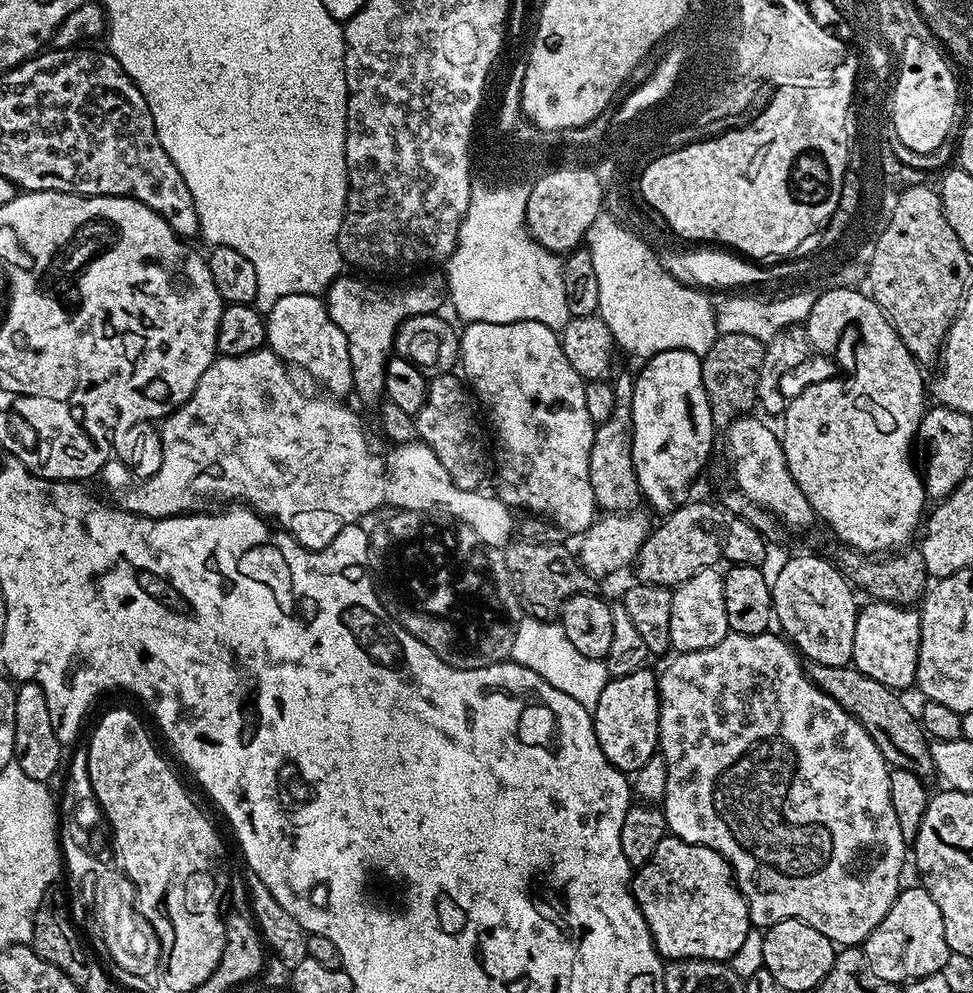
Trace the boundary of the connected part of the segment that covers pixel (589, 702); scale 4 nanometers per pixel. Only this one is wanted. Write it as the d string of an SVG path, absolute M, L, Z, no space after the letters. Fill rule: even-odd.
M535 618L521 619L517 634L513 640L511 659L515 663L526 666L526 670L534 670L538 678L550 682L554 690L562 690L562 694L570 694L574 702L586 709L598 706L598 698L602 698L602 690L608 685L608 665L604 660L586 658L566 638L566 630L559 622L538 620Z

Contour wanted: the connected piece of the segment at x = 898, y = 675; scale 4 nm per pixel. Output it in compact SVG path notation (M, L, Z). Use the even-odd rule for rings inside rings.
M868 602L856 613L851 666L867 678L893 689L912 688L916 683L920 649L920 613L915 607Z

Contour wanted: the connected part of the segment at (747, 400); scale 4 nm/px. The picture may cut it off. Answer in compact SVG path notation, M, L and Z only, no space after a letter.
M747 334L717 335L714 346L701 359L702 382L710 402L712 426L727 429L738 417L751 413L757 407L756 391L762 370L765 343Z

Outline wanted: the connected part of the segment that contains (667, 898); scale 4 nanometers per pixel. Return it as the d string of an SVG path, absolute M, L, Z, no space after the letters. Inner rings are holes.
M671 834L664 835L662 842L658 842L658 850L650 854L650 862L635 869L631 889L642 910L642 918L646 918L646 926L650 930L654 946L665 961L731 961L750 929L748 903L740 893L740 887L736 885L731 866L714 850L701 844L691 844Z

